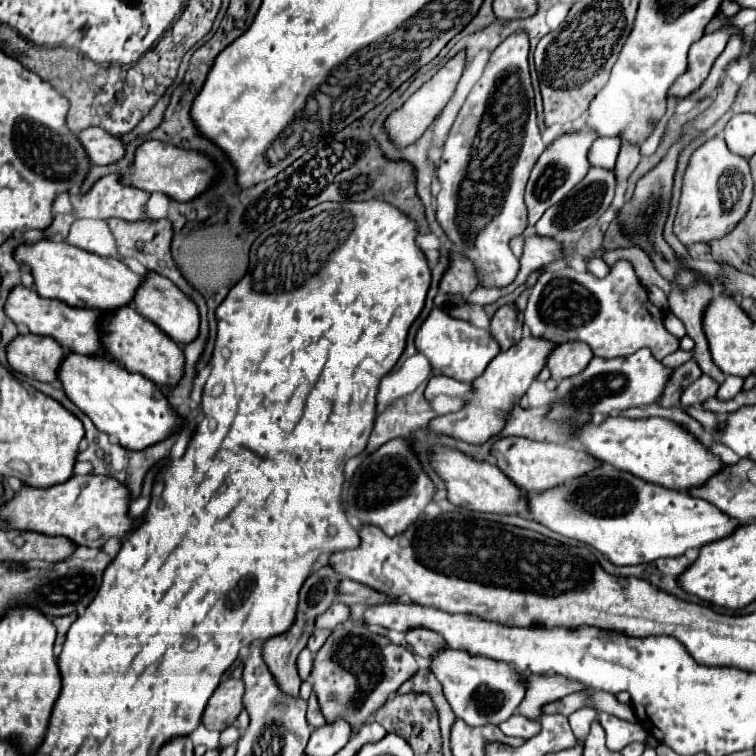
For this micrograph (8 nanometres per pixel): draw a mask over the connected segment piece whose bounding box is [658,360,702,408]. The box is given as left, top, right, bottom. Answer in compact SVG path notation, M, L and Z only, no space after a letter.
M694 360L686 362L680 370L674 370L672 376L668 378L668 382L666 382L666 388L664 388L658 404L664 406L664 408L676 406L676 400L680 398L680 394L684 392L684 388L690 386L700 374L702 374L702 370L698 368L698 364Z

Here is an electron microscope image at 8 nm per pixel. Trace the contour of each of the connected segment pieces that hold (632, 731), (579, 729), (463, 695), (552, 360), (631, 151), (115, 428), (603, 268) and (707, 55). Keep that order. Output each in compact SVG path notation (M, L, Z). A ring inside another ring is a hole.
M598 714L598 720L602 724L602 728L606 730L606 746L614 752L622 750L624 746L632 744L632 742L648 742L648 734L640 724L632 724L626 720L618 720L616 716Z
M584 708L584 710L578 710L578 712L574 712L574 714L570 716L570 726L572 726L572 732L574 732L574 736L576 736L578 740L584 740L584 738L588 736L590 724L596 720L596 714L598 714L598 712Z
M440 648L432 654L430 672L440 680L444 688L444 696L450 702L454 714L468 722L470 726L484 726L484 724L500 724L508 720L514 708L524 698L524 686L520 684L520 672L512 670L504 662L496 662L484 656L468 654L466 650L458 648Z
M566 342L566 344L554 346L554 350L548 354L546 366L552 378L558 382L566 376L572 376L584 370L584 366L588 366L592 356L594 356L592 350L588 350L584 342Z
M622 146L620 148L620 154L618 154L618 162L616 162L616 168L614 168L614 174L616 174L616 180L628 180L630 174L634 172L634 168L638 166L640 162L640 152L638 152L638 146Z
M68 352L58 368L58 380L66 396L94 422L94 426L118 440L128 450L140 450L156 444L180 424L162 388L142 374L124 370L108 356Z
M592 256L590 260L588 260L588 268L586 268L590 274L594 274L596 278L604 278L604 276L608 276L608 272L610 272L610 268L604 264L604 260L602 258L598 258L598 256Z
M724 28L712 34L704 34L696 44L690 46L688 52L688 70L686 74L680 76L680 80L676 80L676 84L672 86L672 92L678 100L686 98L690 92L694 92L696 88L700 88L700 84L706 80L714 60L724 52L728 38L732 36L732 32L738 32L736 28Z

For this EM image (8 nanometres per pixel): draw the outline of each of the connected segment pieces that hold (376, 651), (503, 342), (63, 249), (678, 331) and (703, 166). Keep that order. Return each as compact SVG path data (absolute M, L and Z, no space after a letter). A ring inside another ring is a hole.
M344 622L334 628L324 646L316 652L310 678L326 722L332 724L342 718L350 724L352 734L356 734L368 716L384 706L390 694L394 694L416 672L416 658L406 646L370 632L364 622Z
M502 306L490 320L490 334L500 344L500 352L506 352L522 338L522 322L518 322L516 316L514 306Z
M42 238L34 244L20 244L14 250L14 260L28 266L34 276L34 288L42 298L64 300L70 306L78 306L78 300L86 308L112 312L134 298L136 288L142 284L142 276L134 274L120 260L110 256L98 256L88 250L80 250L64 240Z
M666 312L666 316L664 316L664 326L666 326L666 330L670 330L676 338L682 338L682 336L686 334L684 324L682 324L672 312Z
M714 136L696 148L682 178L682 194L674 220L674 234L684 246L722 238L740 220L752 198L752 178L748 160L732 154L722 136Z

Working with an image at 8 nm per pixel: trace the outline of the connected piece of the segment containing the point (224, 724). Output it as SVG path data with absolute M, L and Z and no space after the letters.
M234 678L222 680L208 700L202 724L208 730L218 730L218 732L232 726L238 714L242 712L242 694L244 694L244 684L240 680Z

